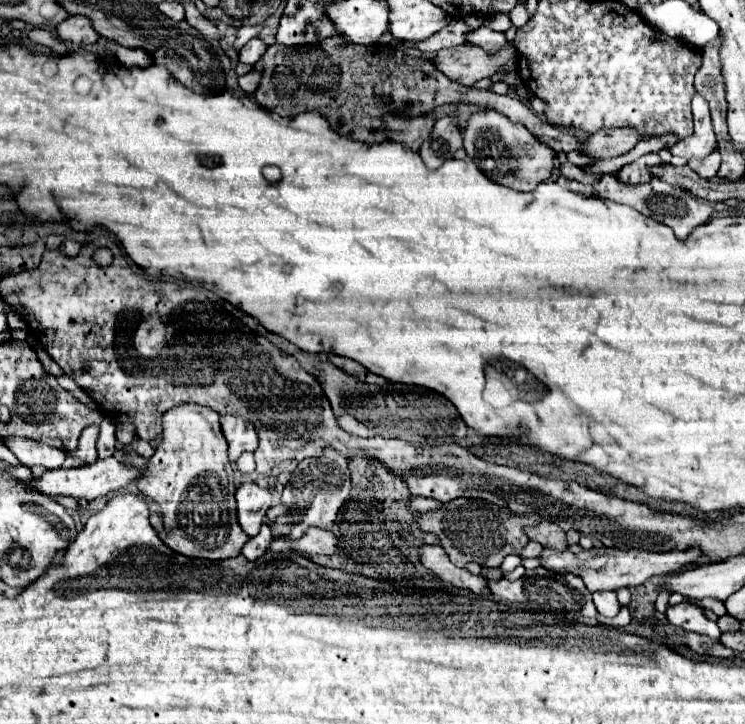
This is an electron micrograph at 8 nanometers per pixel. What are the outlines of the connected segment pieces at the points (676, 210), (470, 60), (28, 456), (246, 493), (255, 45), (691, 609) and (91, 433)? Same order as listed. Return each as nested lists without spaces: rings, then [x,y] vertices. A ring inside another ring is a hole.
[[[601,174],[601,178],[593,184],[593,188],[595,188],[597,198],[631,206],[637,212],[641,212],[661,224],[667,224],[669,228],[673,228],[673,232],[679,240],[685,240],[695,226],[707,222],[713,216],[713,206],[707,200],[699,200],[691,192],[683,190],[683,186],[669,184],[657,176],[653,176],[651,182],[647,182],[647,184],[625,184],[613,174]]]
[[[463,44],[455,50],[441,50],[435,56],[433,64],[449,80],[459,82],[463,86],[473,86],[475,82],[491,78],[499,72],[513,72],[517,68],[517,54],[511,44],[489,54],[481,46]]]
[[[11,436],[11,438],[5,438],[3,444],[17,456],[17,460],[23,466],[29,466],[29,468],[39,464],[39,466],[53,470],[53,468],[59,468],[67,456],[63,450],[55,450],[47,444],[41,444],[41,442],[29,440],[29,438]]]
[[[245,482],[237,488],[237,516],[241,528],[249,536],[257,536],[263,516],[273,504],[269,488],[261,488],[257,482]]]
[[[255,36],[243,46],[243,50],[239,52],[239,60],[245,64],[257,64],[265,50],[267,50],[267,44],[259,36]]]
[[[675,604],[675,606],[667,608],[665,616],[677,628],[685,628],[685,630],[693,630],[693,632],[711,636],[711,620],[705,618],[705,614],[699,606],[693,606],[693,604],[679,606],[679,604]]]
[[[91,426],[87,430],[83,430],[79,444],[73,452],[69,452],[73,458],[83,460],[85,464],[97,462],[97,450],[95,450],[95,442],[97,442],[97,434],[99,434],[99,426]]]

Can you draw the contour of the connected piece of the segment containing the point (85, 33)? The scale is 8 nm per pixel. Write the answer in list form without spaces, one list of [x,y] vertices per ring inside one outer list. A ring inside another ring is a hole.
[[[69,16],[67,20],[63,20],[57,26],[57,36],[63,42],[71,42],[75,46],[89,46],[89,44],[97,42],[97,38],[99,38],[99,34],[95,34],[95,30],[91,30],[89,18],[83,18],[83,16]]]

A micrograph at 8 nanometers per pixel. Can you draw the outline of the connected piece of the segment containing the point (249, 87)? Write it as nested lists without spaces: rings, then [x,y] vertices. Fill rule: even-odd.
[[[253,70],[253,72],[245,74],[245,76],[239,76],[239,88],[243,92],[247,92],[247,94],[253,94],[255,88],[257,88],[257,84],[259,84],[259,80],[261,80],[261,74]]]

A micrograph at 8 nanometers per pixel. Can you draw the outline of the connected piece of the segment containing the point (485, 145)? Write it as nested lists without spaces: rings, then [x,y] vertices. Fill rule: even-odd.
[[[483,110],[473,114],[463,132],[463,142],[467,156],[477,164],[477,168],[487,178],[507,188],[529,192],[535,190],[539,182],[551,176],[555,152],[549,146],[541,144],[523,124],[515,124],[495,110]]]

